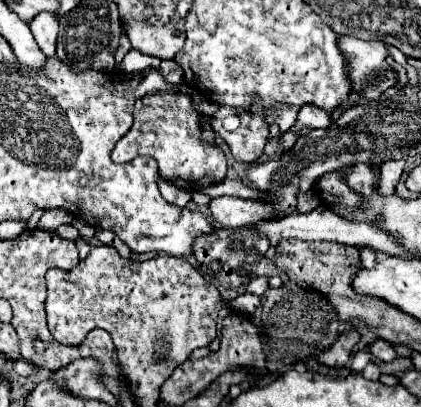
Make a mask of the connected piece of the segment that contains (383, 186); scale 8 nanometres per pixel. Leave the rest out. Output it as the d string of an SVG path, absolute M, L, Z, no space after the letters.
M388 160L382 164L382 174L380 174L380 194L394 194L394 188L402 176L404 170L404 160Z

